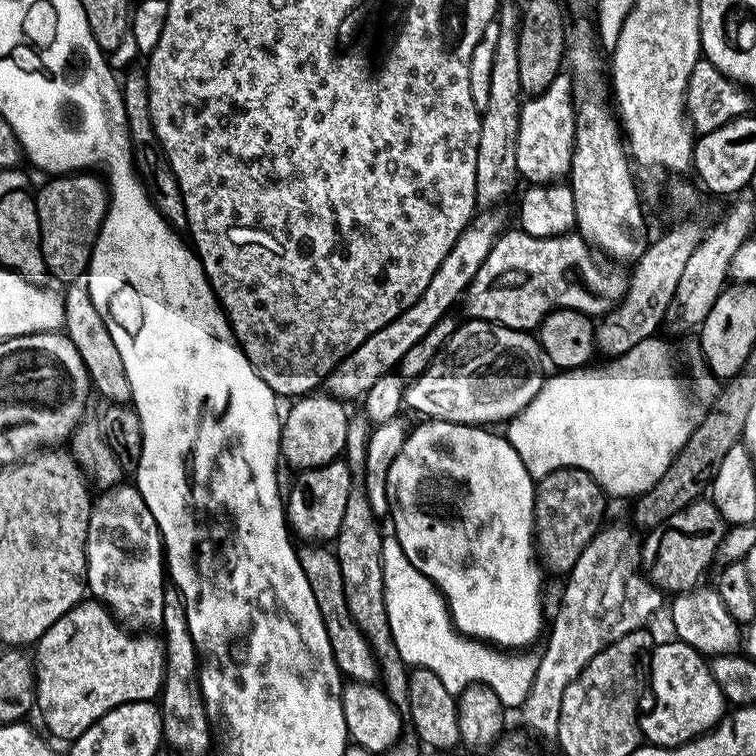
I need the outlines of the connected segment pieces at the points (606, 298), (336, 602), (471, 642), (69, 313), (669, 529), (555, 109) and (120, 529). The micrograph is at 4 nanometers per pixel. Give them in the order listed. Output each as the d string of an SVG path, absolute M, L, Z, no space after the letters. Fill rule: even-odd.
M519 230L505 231L497 239L481 264L476 276L462 296L464 316L493 320L496 324L507 328L522 328L532 330L543 320L549 310L558 308L574 308L589 318L603 317L604 313L612 311L617 302L623 298L628 289L628 276L619 263L597 254L592 245L587 244L579 234L562 236L547 236L538 238Z
M326 546L316 547L320 548L301 547L298 550L299 562L314 593L314 600L318 603L318 610L323 616L321 627L324 629L325 635L332 638L331 649L337 653L340 673L349 681L361 681L364 684L375 683L380 676L379 664L372 647L369 646L367 638L354 622L353 615L350 614L346 604L345 586L342 583L342 572L337 562L336 553Z
M394 534L385 535L383 540L382 568L387 620L399 656L407 666L430 669L452 695L460 695L467 685L482 683L498 694L505 709L523 707L541 661L537 649L519 653L520 656L508 664L489 645L461 635L451 621L451 612L440 589L408 560ZM442 626L449 626L448 632L444 632Z
M72 282L68 289L63 289L64 297L64 327L73 346L78 350L85 367L88 370L90 384L105 396L108 402L120 404L131 401L130 378L126 378L126 366L122 366L122 354L118 354L118 346L114 346L114 338L110 338L110 330L106 330L106 322L102 314L98 314L98 306L88 293L87 283Z
M711 499L691 500L685 508L670 514L661 524L647 529L640 545L640 563L646 569L648 579L661 593L675 594L693 588L721 549L725 531L724 519Z
M561 74L540 92L520 105L516 139L516 171L528 182L546 184L569 175L572 146L576 141L576 109L572 102L571 75Z
M124 482L101 491L95 497L92 513L88 519L88 578L86 588L93 597L99 598L121 621L144 630L148 623L156 624L164 616L164 580L166 584L166 561L164 539L160 536L158 522L150 512L150 506L131 483Z

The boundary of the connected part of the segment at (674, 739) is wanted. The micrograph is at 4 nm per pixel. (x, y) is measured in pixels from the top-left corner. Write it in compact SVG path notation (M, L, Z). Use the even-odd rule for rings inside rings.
M672 638L669 644L660 644L652 652L652 709L640 716L640 730L643 739L652 746L675 746L695 740L718 724L726 712L724 692L712 673L711 663L705 653L692 648L683 641Z

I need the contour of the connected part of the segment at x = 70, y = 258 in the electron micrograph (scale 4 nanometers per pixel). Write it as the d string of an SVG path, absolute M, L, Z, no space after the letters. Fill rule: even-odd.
M88 170L60 174L49 180L52 181L35 193L44 267L56 276L80 278L87 273L96 239L106 218L108 185L99 175Z

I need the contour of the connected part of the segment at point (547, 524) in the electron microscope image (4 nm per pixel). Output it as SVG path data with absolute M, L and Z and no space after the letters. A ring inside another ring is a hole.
M555 468L535 481L536 501L534 502L534 518L536 519L536 535L534 543L543 567L552 572L567 574L572 571L574 562L594 534L600 531L604 516L604 500L606 493L600 483L589 472L581 468Z

